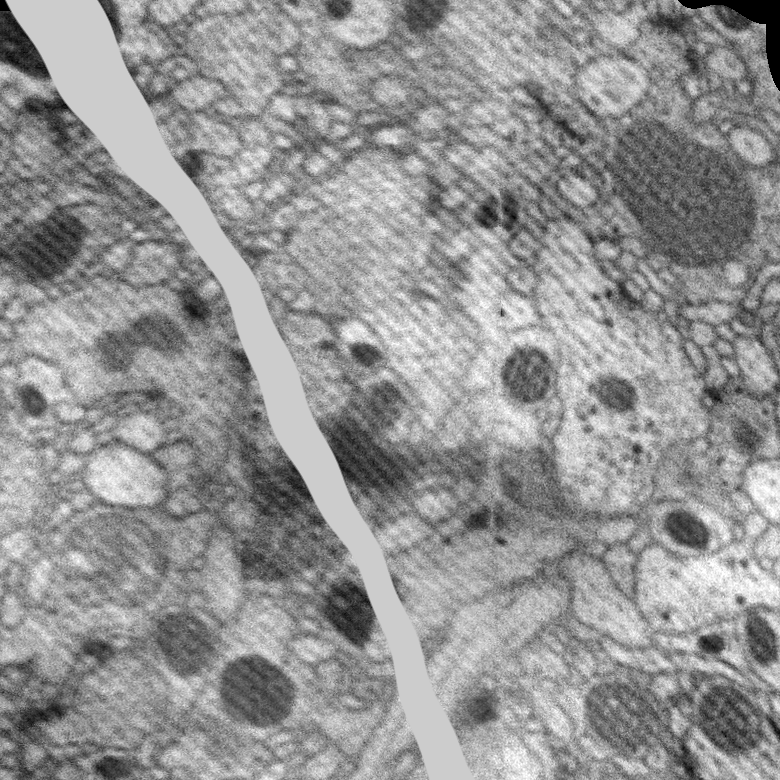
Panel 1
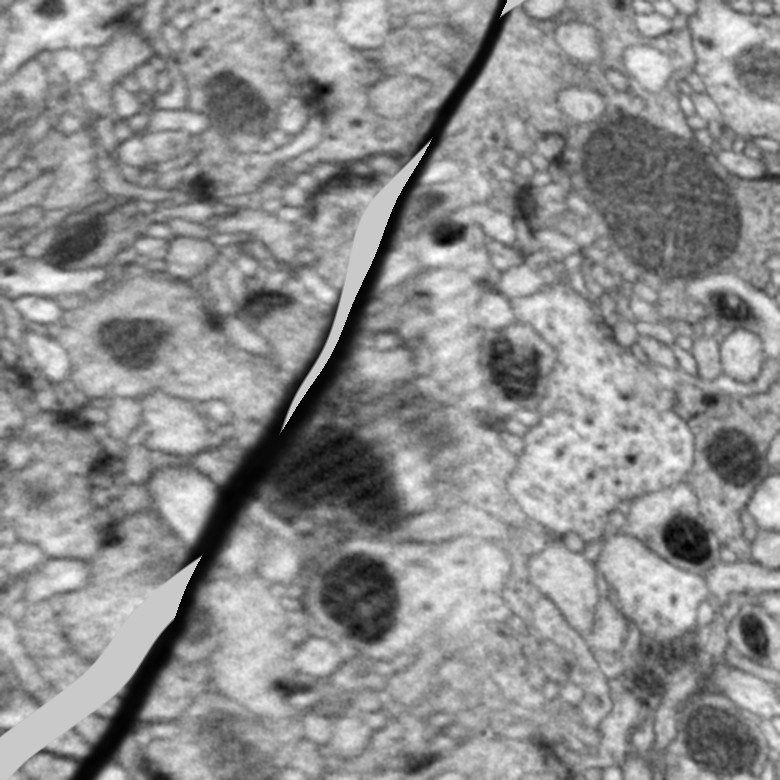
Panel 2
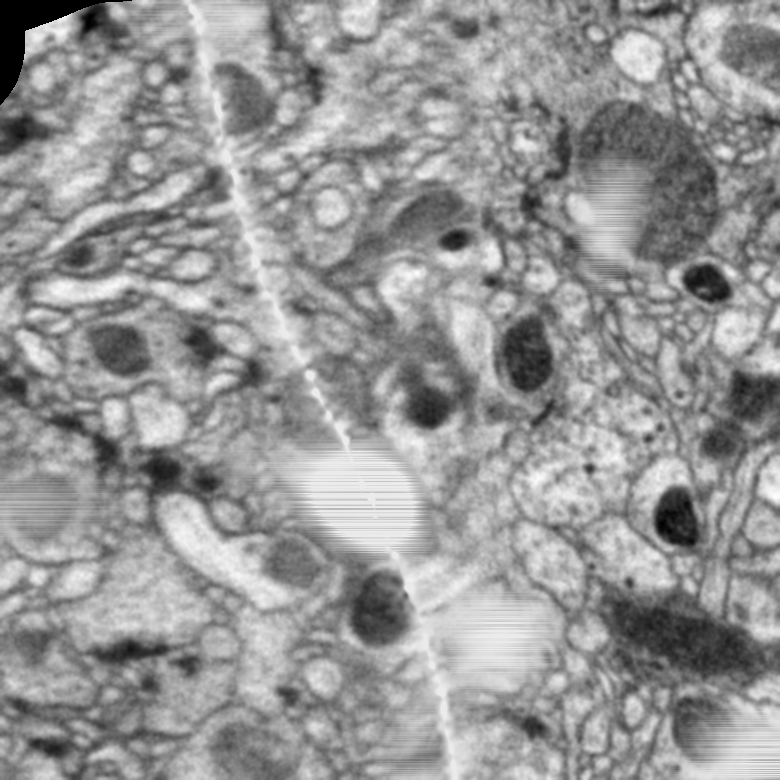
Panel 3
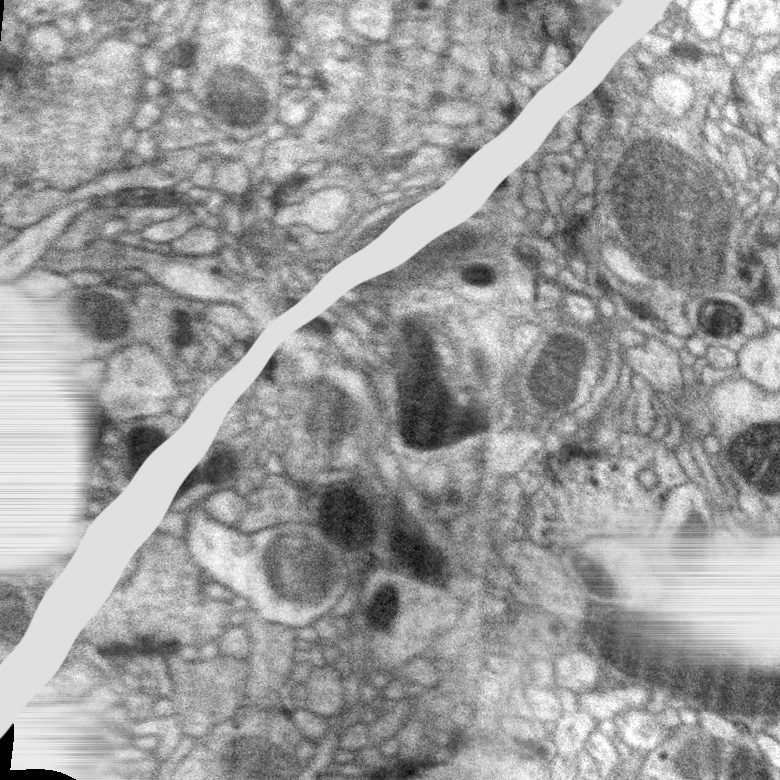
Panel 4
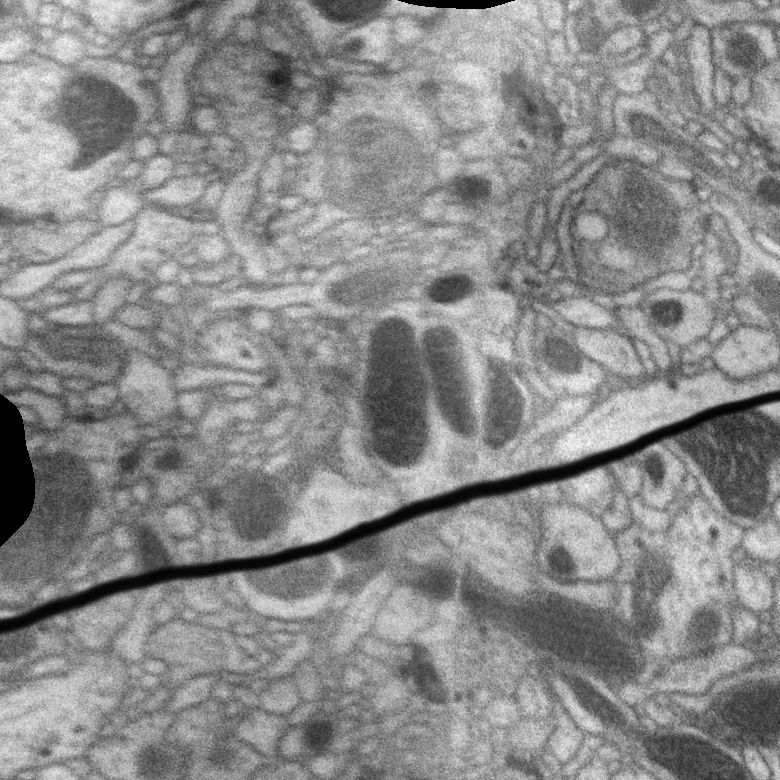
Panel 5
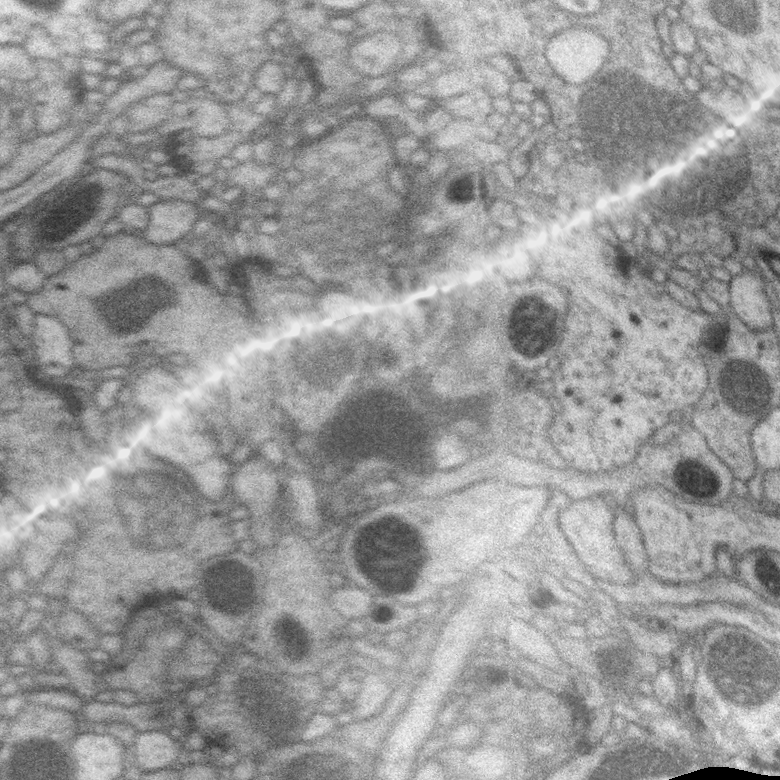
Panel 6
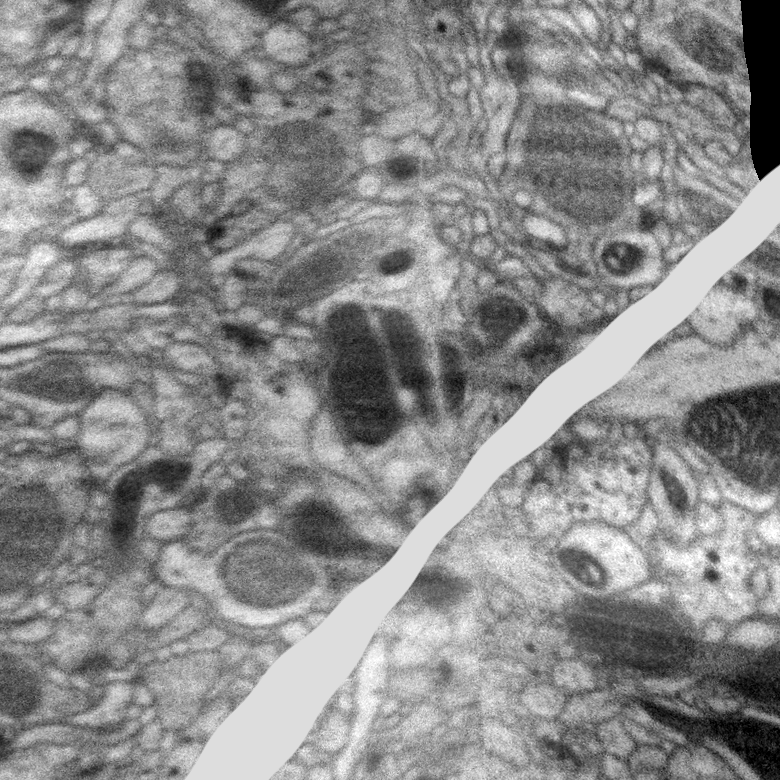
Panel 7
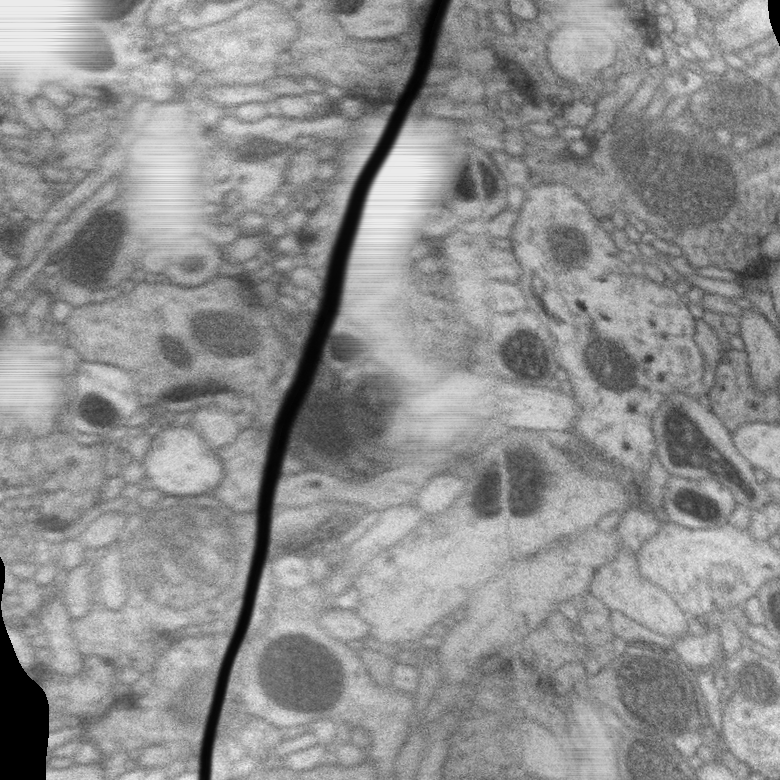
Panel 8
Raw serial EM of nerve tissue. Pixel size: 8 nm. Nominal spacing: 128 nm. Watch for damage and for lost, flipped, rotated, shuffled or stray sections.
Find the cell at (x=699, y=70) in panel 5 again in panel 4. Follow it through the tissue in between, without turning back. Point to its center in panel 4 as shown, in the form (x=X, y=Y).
(x=707, y=11)

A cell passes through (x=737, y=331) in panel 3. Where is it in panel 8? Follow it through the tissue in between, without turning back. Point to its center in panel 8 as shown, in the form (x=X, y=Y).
(x=768, y=355)

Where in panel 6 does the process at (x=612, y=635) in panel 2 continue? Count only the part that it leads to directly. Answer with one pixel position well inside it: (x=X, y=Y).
(x=629, y=537)

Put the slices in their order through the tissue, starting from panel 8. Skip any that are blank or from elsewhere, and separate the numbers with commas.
8, 1, 6, 2, 3, 4, 7, 5

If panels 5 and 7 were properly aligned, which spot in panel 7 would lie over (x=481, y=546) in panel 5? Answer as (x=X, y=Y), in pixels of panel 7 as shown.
(x=493, y=557)

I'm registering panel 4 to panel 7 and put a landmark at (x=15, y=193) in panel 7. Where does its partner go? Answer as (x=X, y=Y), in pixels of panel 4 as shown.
(x=80, y=132)

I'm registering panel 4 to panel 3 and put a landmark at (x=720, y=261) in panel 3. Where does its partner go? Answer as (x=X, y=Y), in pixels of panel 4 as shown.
(x=748, y=306)

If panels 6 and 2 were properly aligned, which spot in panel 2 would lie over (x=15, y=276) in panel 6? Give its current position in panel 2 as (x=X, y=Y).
(x=19, y=301)

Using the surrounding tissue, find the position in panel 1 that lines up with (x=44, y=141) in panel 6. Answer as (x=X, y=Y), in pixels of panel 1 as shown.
(x=29, y=182)

